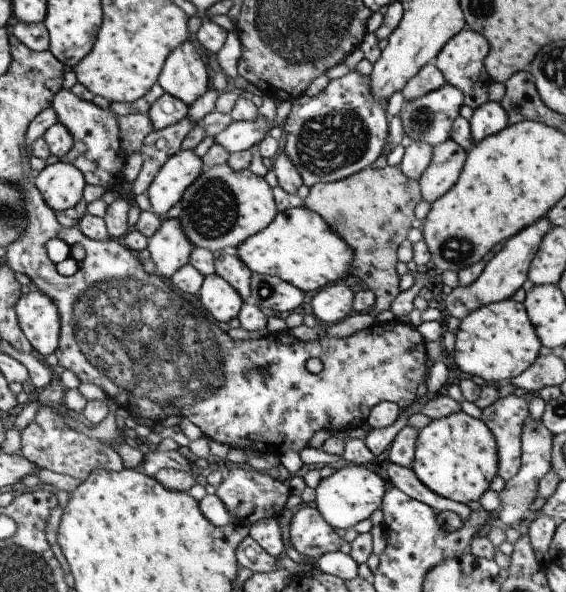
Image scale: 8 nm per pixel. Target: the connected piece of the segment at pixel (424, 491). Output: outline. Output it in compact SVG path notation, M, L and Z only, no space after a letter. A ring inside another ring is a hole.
M393 462L386 463L383 468L387 479L407 497L432 507L435 513L454 512L462 524L468 521L471 510L466 504L435 495L415 477L411 468L401 467Z

